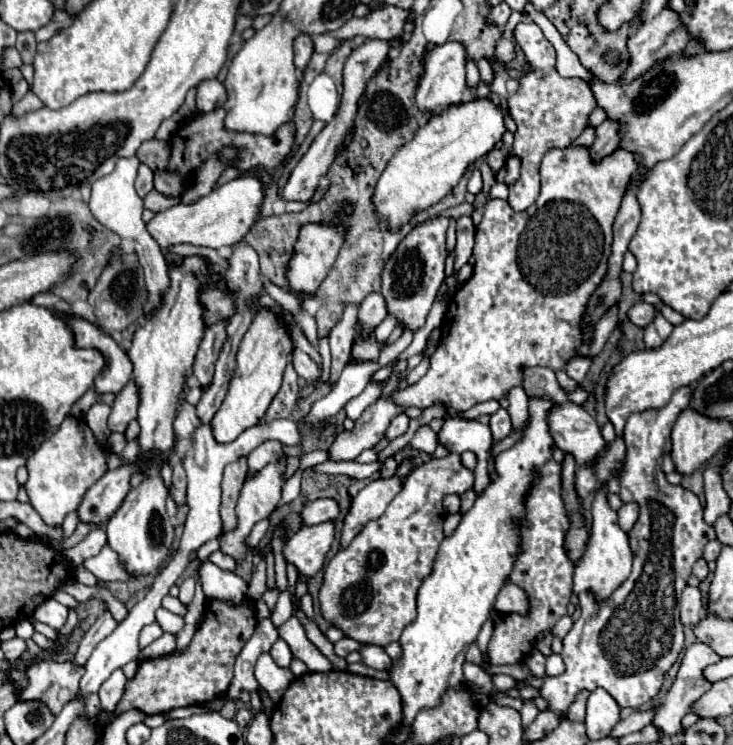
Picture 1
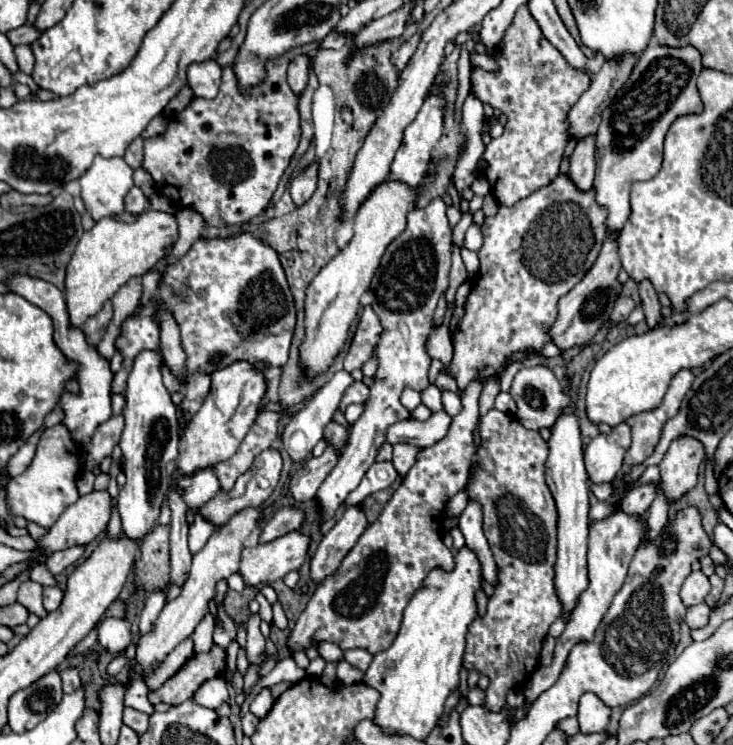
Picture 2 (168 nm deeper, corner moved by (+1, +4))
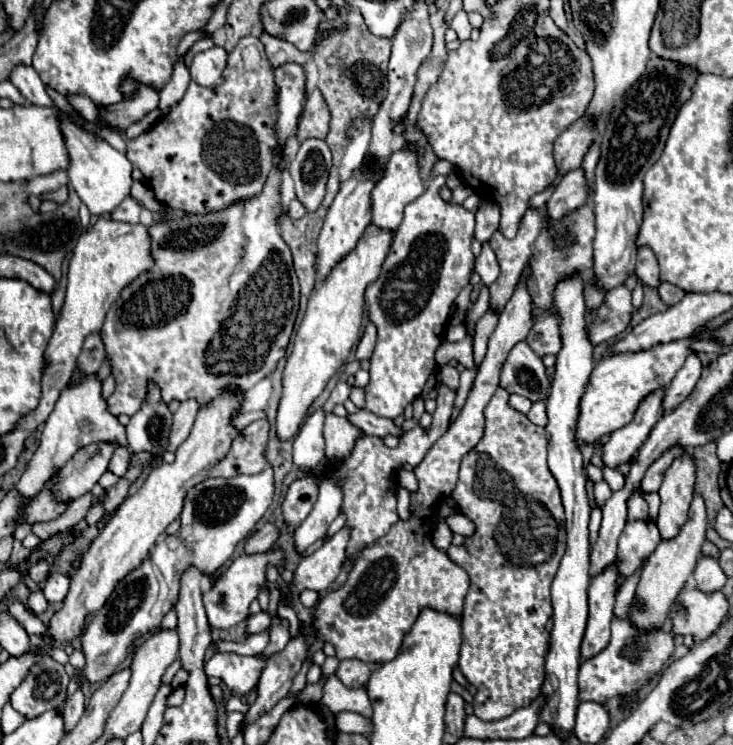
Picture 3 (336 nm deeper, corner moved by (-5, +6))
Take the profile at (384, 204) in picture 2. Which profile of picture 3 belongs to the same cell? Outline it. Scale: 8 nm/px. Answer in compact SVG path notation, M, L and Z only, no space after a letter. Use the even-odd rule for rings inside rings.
M369 226L359 240L357 248L347 254L327 276L323 284L319 284L311 298L305 312L305 318L295 334L293 352L287 358L283 368L283 392L277 408L277 426L275 434L279 440L293 440L299 432L307 410L315 402L315 398L325 390L331 376L345 364L351 348L359 340L361 316L363 316L363 294L365 288L377 280L381 264L389 252L393 240L393 232L383 232L375 226Z

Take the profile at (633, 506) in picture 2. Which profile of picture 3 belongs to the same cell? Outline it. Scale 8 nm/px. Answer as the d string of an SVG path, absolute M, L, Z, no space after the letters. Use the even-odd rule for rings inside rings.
M671 446L667 452L663 452L663 456L659 456L659 460L655 460L647 472L645 472L645 478L641 480L641 490L643 492L657 492L659 486L661 486L661 480L663 480L663 474L665 470L671 466L671 462L679 456L683 456L685 448L683 446Z

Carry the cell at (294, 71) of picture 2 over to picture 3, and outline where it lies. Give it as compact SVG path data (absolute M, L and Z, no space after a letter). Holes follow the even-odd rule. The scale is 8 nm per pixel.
M283 64L283 66L277 66L275 68L275 86L277 86L277 122L275 122L275 136L277 136L277 148L275 148L275 168L271 168L267 180L265 180L265 186L263 186L263 192L259 192L259 196L253 196L251 200L237 200L235 204L229 204L227 208L219 210L219 212L209 212L209 214L185 214L183 218L177 218L177 220L165 220L165 222L157 222L157 224L151 224L149 226L149 236L151 236L151 258L155 260L153 268L139 274L127 288L123 288L123 292L119 294L119 300L115 300L115 304L111 306L111 310L107 312L107 318L105 318L105 324L101 328L101 338L103 338L103 344L105 344L105 352L107 352L107 360L111 364L111 374L115 378L115 392L107 398L107 410L113 414L113 416L119 416L119 414L127 414L127 416L133 416L135 412L139 412L141 404L143 404L143 398L147 396L147 384L149 382L155 382L161 390L161 400L165 404L169 404L171 400L197 400L199 406L205 406L209 404L211 400L215 400L215 396L219 396L223 390L229 390L229 392L245 392L249 390L251 386L255 386L259 380L263 380L265 376L269 376L277 362L285 356L285 348L289 344L289 336L293 332L293 322L297 318L297 310L299 310L299 282L297 282L297 276L295 276L295 270L293 270L293 260L291 260L291 250L289 246L285 244L285 240L281 238L279 234L279 218L285 214L285 208L281 206L281 172L283 172L283 146L287 144L291 132L295 130L297 126L297 118L301 116L301 110L303 110L303 104L305 104L305 72L303 72L303 66L301 64ZM257 252L257 270L245 270L243 268L243 256L255 256Z

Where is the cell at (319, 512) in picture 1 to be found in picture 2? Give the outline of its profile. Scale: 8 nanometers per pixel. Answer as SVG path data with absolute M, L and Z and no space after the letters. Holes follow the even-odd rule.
M283 506L279 508L263 526L263 532L259 536L259 542L271 542L287 532L299 530L305 520L305 512L299 506Z

